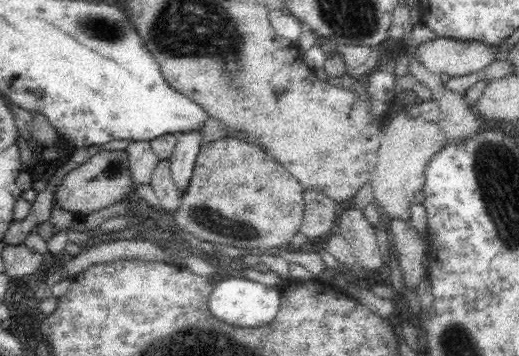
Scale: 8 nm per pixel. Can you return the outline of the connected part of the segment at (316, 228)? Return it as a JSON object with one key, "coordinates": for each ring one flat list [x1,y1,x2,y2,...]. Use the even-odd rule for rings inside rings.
{"coordinates":[[317,190,305,191,304,202,305,209,300,232,307,240,319,242,333,229,333,225,337,224,341,207,335,200]]}

